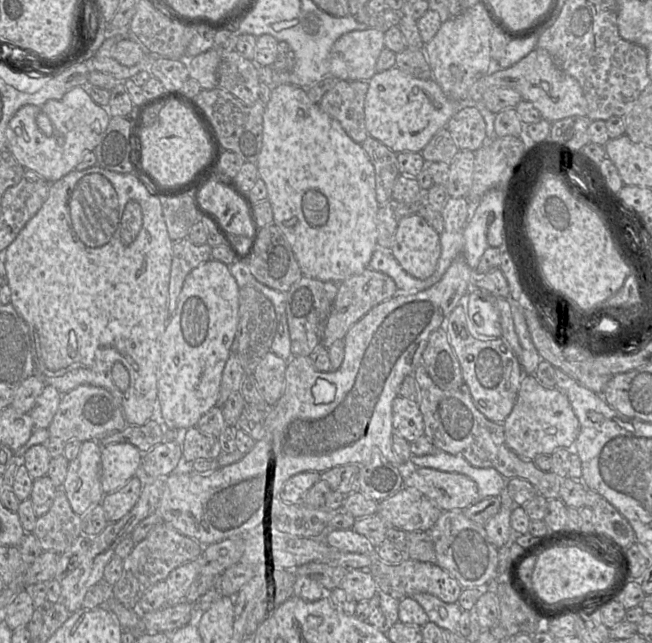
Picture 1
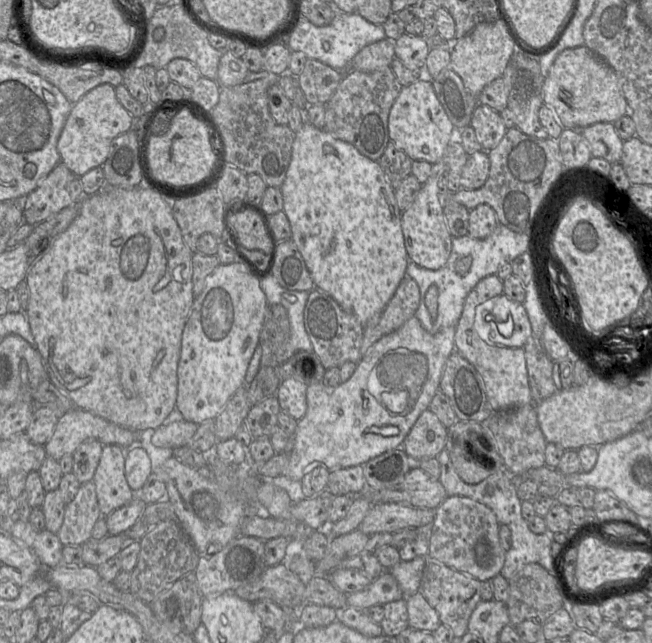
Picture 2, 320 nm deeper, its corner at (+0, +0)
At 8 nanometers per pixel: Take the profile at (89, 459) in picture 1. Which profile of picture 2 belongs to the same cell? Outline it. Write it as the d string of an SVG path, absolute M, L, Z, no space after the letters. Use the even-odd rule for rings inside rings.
M104 445L92 481L103 517L129 503L136 495L125 476L126 450L118 445Z

